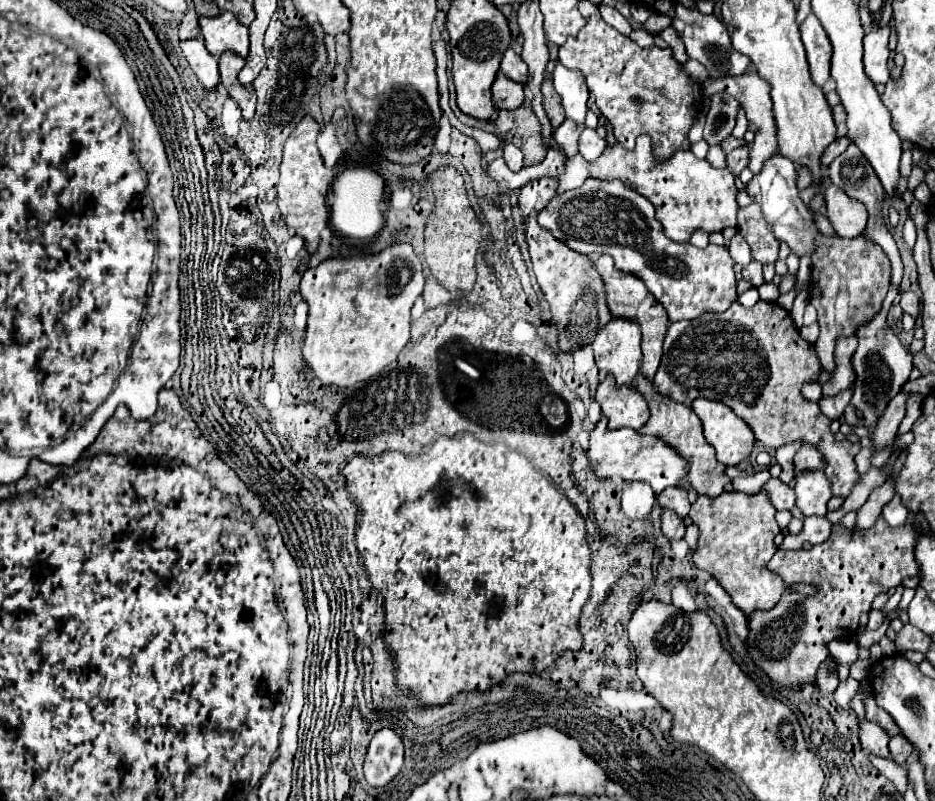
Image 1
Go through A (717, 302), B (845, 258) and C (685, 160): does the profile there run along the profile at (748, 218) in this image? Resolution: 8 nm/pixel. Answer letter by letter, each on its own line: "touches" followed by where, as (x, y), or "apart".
A: apart
B: apart
C: touches (736, 216)

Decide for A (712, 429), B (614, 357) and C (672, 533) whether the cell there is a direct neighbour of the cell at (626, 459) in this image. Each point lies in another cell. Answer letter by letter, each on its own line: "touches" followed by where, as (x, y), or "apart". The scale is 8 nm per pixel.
A: apart
B: apart
C: apart

